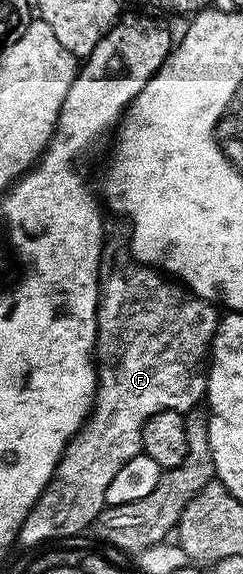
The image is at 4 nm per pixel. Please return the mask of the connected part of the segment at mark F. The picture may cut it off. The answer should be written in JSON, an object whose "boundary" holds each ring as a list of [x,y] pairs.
{"boundary":[[[109,236],[104,243],[104,255],[100,262],[100,306],[96,312],[96,352],[94,354],[94,364],[96,367],[96,400],[92,407],[92,412],[88,414],[84,426],[80,432],[68,442],[64,453],[60,456],[60,461],[56,464],[54,475],[50,479],[50,483],[42,491],[42,495],[38,499],[38,503],[34,503],[34,507],[30,511],[30,515],[26,515],[26,519],[20,528],[18,538],[19,544],[25,545],[26,548],[32,549],[35,545],[40,545],[43,541],[46,543],[60,543],[63,537],[76,537],[84,528],[91,526],[95,522],[99,513],[104,512],[106,508],[106,487],[110,487],[110,482],[114,480],[114,475],[118,475],[118,470],[125,463],[130,463],[130,459],[134,459],[142,452],[142,431],[144,424],[154,415],[158,415],[162,411],[174,411],[175,413],[185,414],[189,409],[197,408],[205,400],[208,392],[208,367],[210,364],[210,350],[212,340],[216,334],[216,322],[218,320],[218,309],[211,301],[204,301],[196,294],[191,293],[183,285],[175,280],[169,279],[161,270],[153,269],[150,265],[141,265],[135,260],[126,248],[126,241],[120,237]]]}

